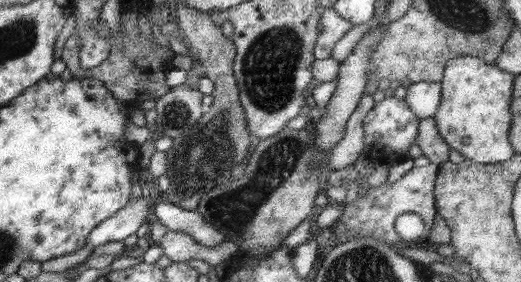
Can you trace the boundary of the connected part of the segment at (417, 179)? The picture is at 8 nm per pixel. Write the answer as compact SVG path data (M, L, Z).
M429 162L420 167L412 166L392 184L384 182L374 188L369 187L366 195L360 199L356 197L350 205L344 205L343 213L337 221L346 228L346 233L333 236L330 244L340 245L355 237L370 237L388 245L400 245L401 241L394 230L393 222L398 215L404 213L414 213L420 217L425 228L421 237L428 238L430 228L434 223L434 215L437 213L433 201L433 187L437 171L438 166Z

